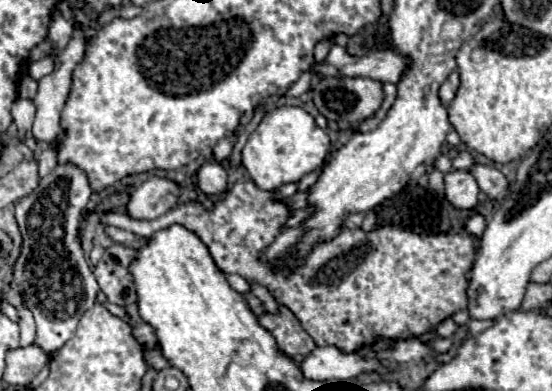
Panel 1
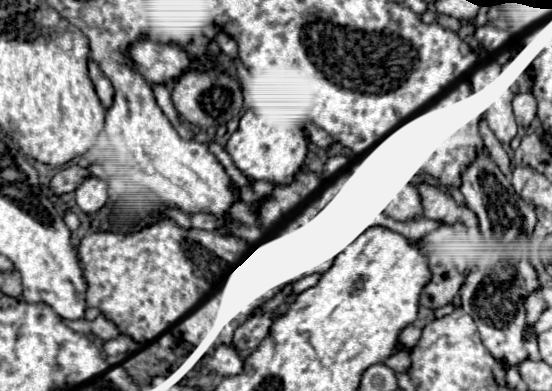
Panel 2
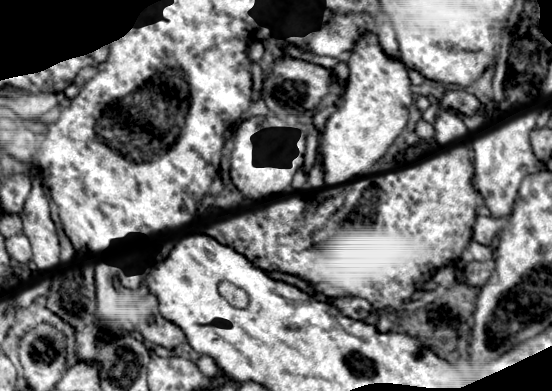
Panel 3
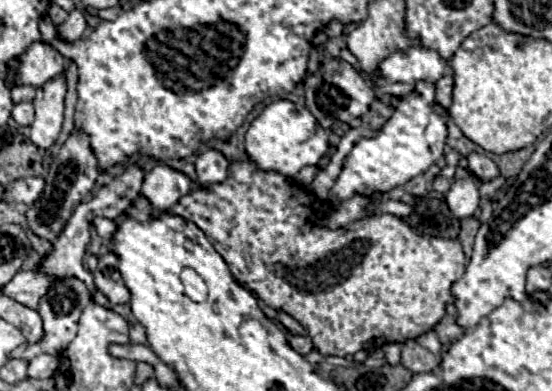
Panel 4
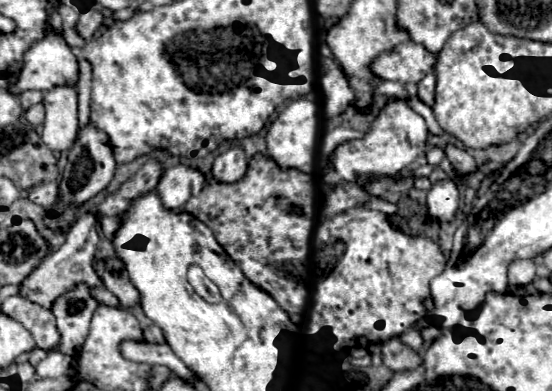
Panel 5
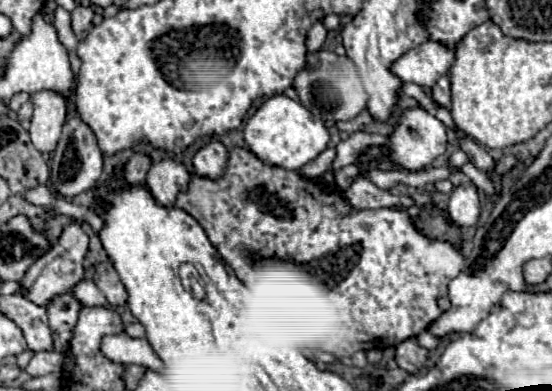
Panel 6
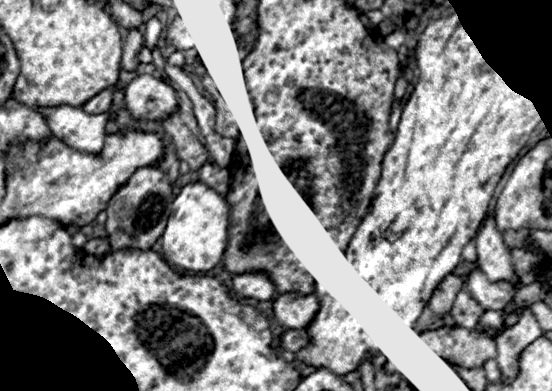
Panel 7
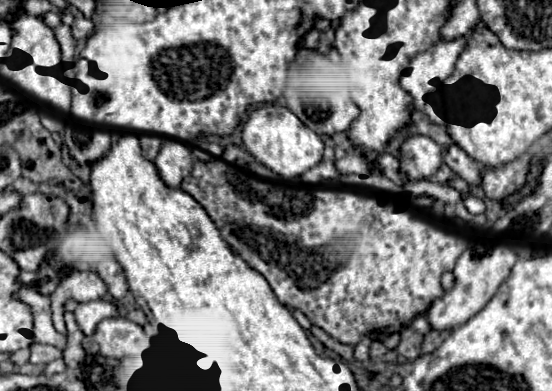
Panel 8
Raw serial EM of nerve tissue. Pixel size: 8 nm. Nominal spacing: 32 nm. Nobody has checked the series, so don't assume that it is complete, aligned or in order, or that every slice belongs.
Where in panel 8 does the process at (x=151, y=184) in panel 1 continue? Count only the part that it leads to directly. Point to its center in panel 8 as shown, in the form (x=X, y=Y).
(x=174, y=163)

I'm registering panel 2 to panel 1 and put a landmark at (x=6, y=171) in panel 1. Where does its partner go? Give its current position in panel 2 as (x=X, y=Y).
(x=545, y=172)

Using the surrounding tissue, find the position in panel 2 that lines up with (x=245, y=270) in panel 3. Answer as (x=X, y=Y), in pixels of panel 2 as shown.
(x=336, y=268)

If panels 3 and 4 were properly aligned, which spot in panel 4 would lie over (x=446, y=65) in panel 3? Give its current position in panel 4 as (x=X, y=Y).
(x=487, y=133)

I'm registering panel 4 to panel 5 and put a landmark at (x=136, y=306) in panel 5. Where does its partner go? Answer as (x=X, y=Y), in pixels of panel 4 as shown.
(x=124, y=305)

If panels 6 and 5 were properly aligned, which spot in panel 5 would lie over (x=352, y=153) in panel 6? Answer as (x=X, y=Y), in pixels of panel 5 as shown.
(x=332, y=151)

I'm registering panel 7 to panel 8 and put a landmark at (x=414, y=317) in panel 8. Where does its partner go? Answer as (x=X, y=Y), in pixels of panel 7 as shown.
(x=347, y=7)

